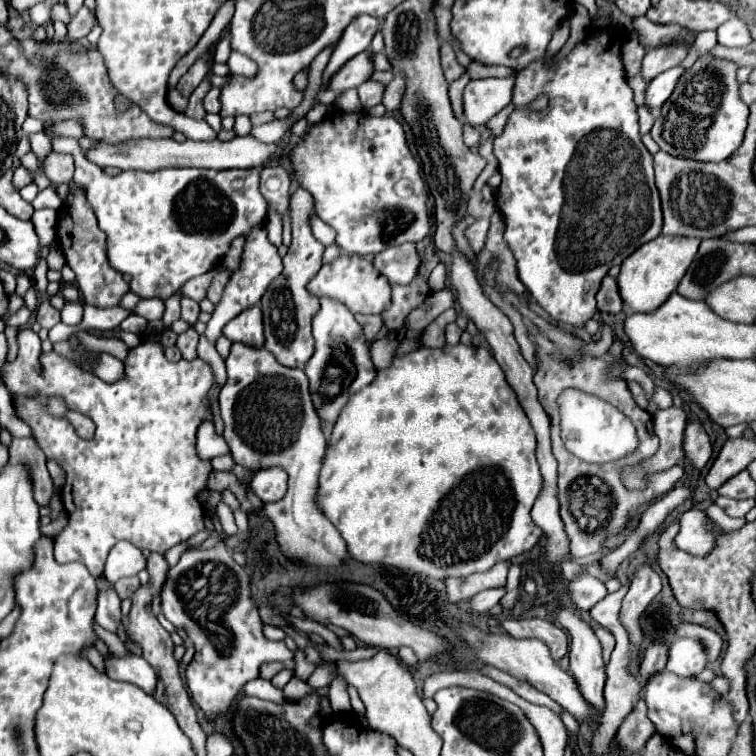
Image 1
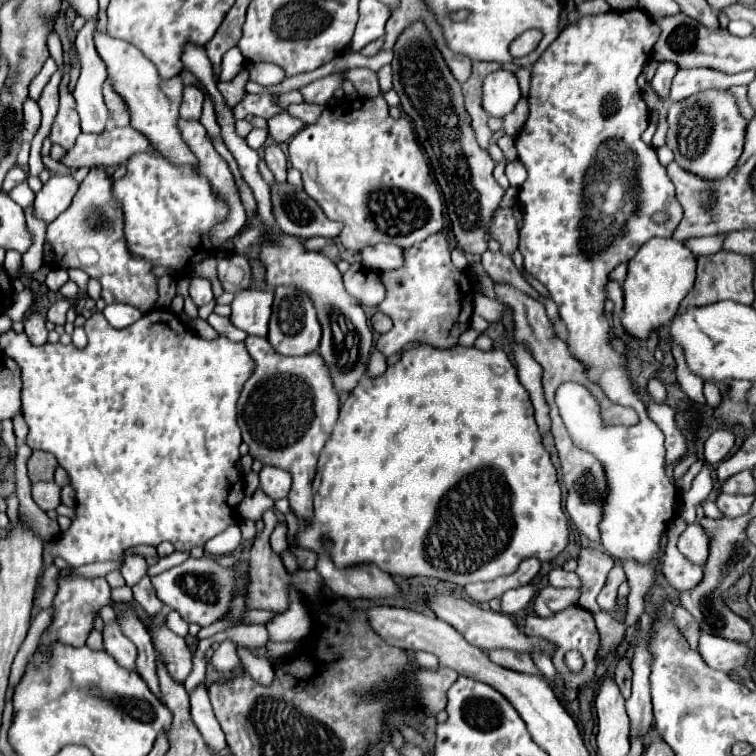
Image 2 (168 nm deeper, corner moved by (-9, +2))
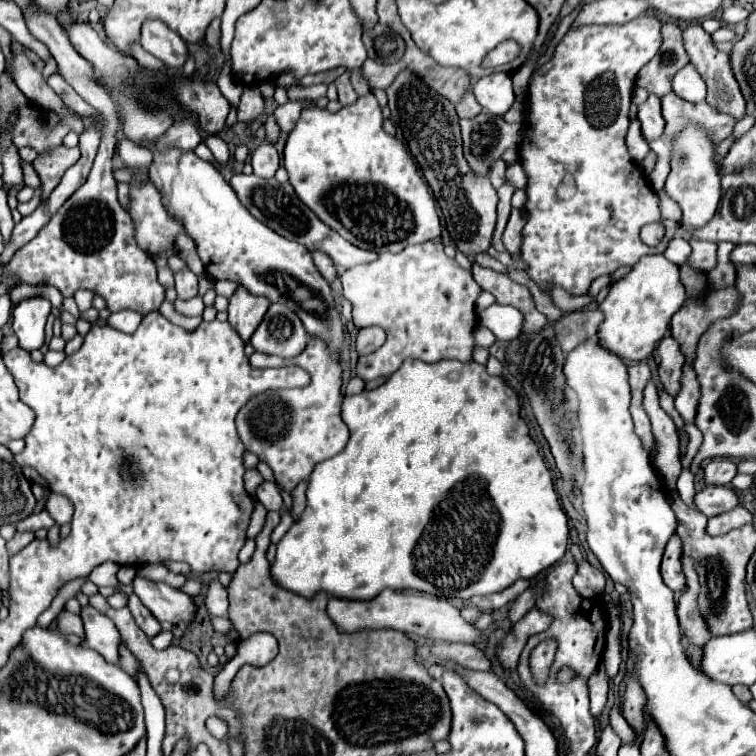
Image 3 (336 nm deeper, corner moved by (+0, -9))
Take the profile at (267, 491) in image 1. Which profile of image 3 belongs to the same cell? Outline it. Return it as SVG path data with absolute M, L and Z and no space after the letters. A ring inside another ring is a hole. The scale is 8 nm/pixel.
M263 481L257 489L257 497L267 511L281 511L283 509L283 499L281 499L281 493L279 493L275 481Z

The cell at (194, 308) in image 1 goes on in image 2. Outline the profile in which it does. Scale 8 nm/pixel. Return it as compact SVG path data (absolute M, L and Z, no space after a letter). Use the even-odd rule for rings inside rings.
M194 276L192 282L190 282L190 298L192 302L200 308L204 304L208 304L214 296L212 296L212 288L210 288L210 282L206 278L198 278Z

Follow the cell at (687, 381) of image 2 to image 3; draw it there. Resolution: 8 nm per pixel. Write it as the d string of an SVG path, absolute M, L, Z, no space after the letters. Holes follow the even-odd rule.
M733 287L707 291L703 299L681 307L671 319L671 335L681 345L685 357L695 357L695 343L703 331L721 317L727 317L737 307L737 291Z

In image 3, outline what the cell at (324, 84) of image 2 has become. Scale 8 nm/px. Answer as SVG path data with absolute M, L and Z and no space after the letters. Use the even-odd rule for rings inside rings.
M289 101L289 103L275 109L273 115L275 115L275 121L277 121L281 133L287 135L295 127L295 123L305 107L307 107L307 101Z

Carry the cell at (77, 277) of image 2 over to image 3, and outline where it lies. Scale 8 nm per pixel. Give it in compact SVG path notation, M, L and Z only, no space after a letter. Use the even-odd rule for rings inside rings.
M77 291L77 293L75 293L75 301L77 301L77 305L79 305L79 311L83 313L83 311L91 309L93 293L91 293L91 291Z

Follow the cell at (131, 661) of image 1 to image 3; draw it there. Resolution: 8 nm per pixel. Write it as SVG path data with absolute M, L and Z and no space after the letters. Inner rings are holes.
M91 605L81 607L81 619L85 627L85 645L97 653L101 653L109 663L119 661L119 641L121 635L111 619L101 615Z

